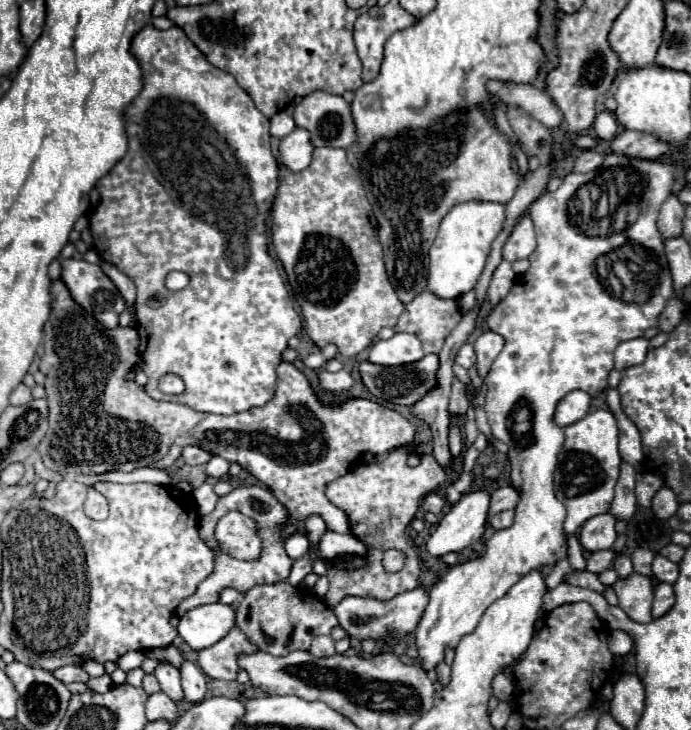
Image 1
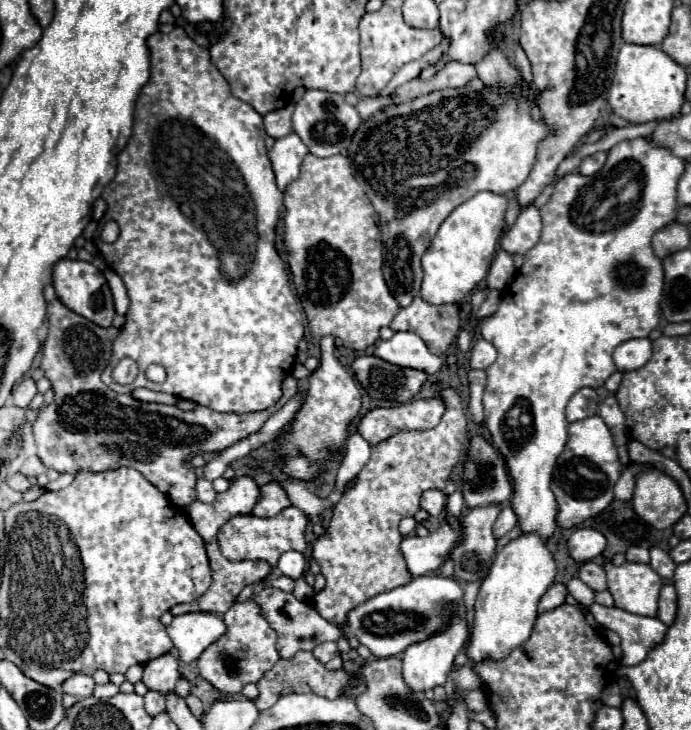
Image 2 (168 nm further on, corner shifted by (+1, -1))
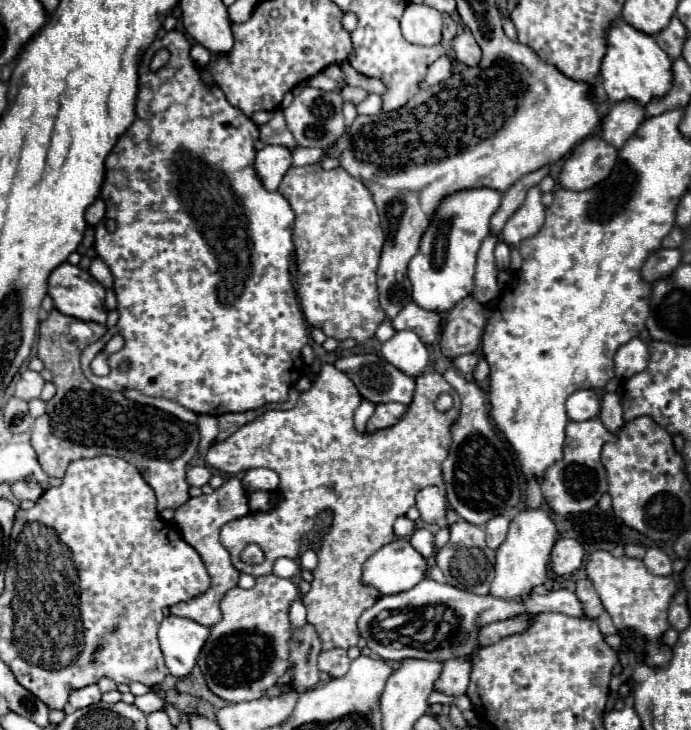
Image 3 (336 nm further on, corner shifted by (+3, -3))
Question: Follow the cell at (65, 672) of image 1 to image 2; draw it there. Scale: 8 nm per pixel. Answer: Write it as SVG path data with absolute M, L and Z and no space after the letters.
M72 675L72 679L64 681L62 685L62 691L68 693L68 695L74 695L78 699L84 699L84 697L90 697L92 691L94 691L94 679L90 675Z

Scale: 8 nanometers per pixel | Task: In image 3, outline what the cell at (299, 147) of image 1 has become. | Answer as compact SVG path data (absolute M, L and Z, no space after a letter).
M266 145L256 153L254 169L268 191L276 191L286 171L292 167L292 151L284 145Z

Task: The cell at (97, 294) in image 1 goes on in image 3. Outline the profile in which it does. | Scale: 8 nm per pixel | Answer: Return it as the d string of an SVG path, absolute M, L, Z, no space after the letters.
M72 263L58 265L50 279L48 279L48 295L54 299L54 307L70 317L82 319L82 321L94 321L94 323L106 323L106 305L102 307L102 299L106 297L106 289L82 267Z

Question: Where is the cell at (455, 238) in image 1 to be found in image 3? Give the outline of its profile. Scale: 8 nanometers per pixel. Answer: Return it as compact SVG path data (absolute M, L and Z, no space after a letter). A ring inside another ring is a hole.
M470 189L458 191L442 201L434 219L420 241L420 251L408 265L408 277L412 281L412 299L428 311L450 311L458 301L470 295L474 287L476 253L482 239L490 233L490 217L498 211L502 193L494 189ZM442 223L446 233L442 233Z

